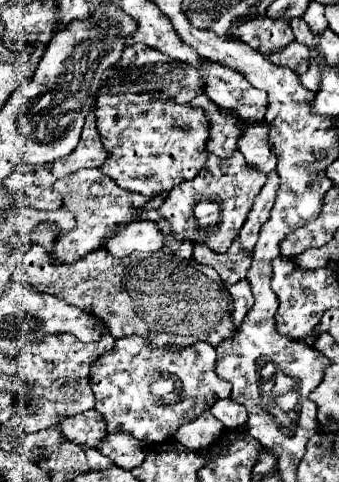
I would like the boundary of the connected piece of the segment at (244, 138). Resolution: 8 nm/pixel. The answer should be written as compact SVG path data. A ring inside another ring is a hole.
M247 121L241 127L241 135L237 141L239 151L249 161L249 165L255 165L257 169L263 169L265 173L273 171L277 165L277 157L273 153L271 141L269 141L271 125L263 121Z

